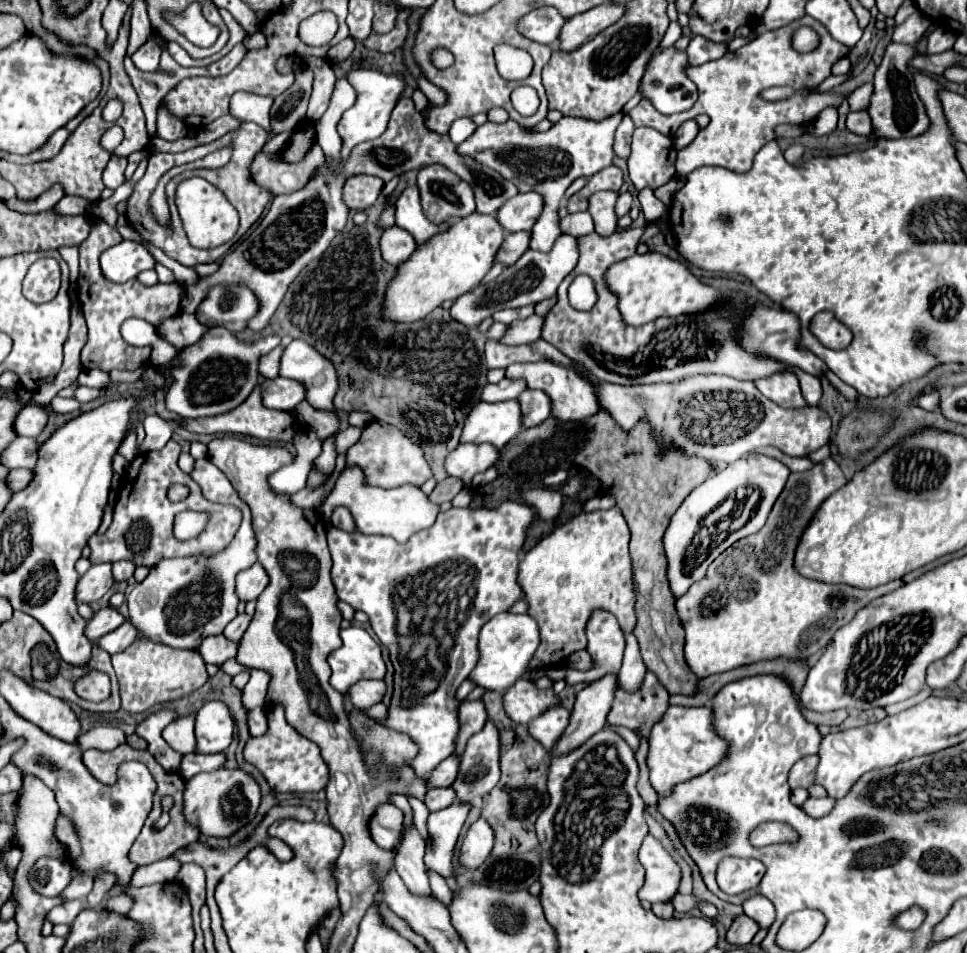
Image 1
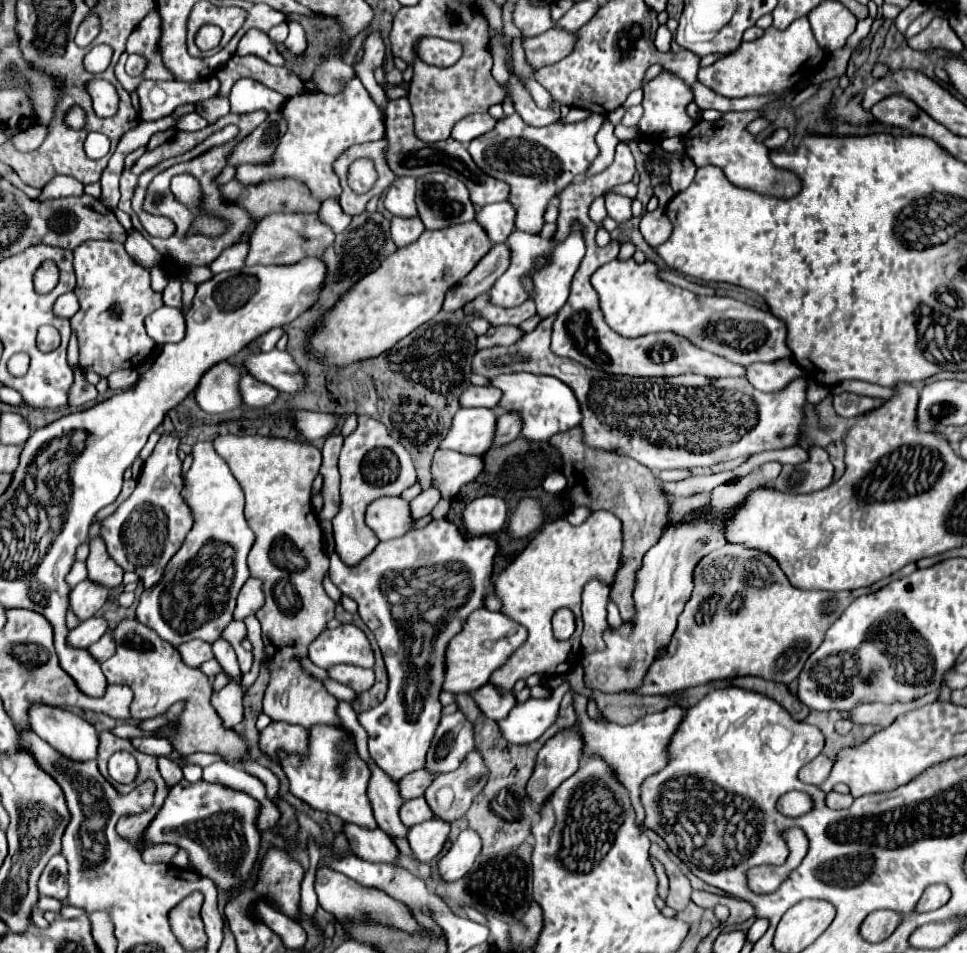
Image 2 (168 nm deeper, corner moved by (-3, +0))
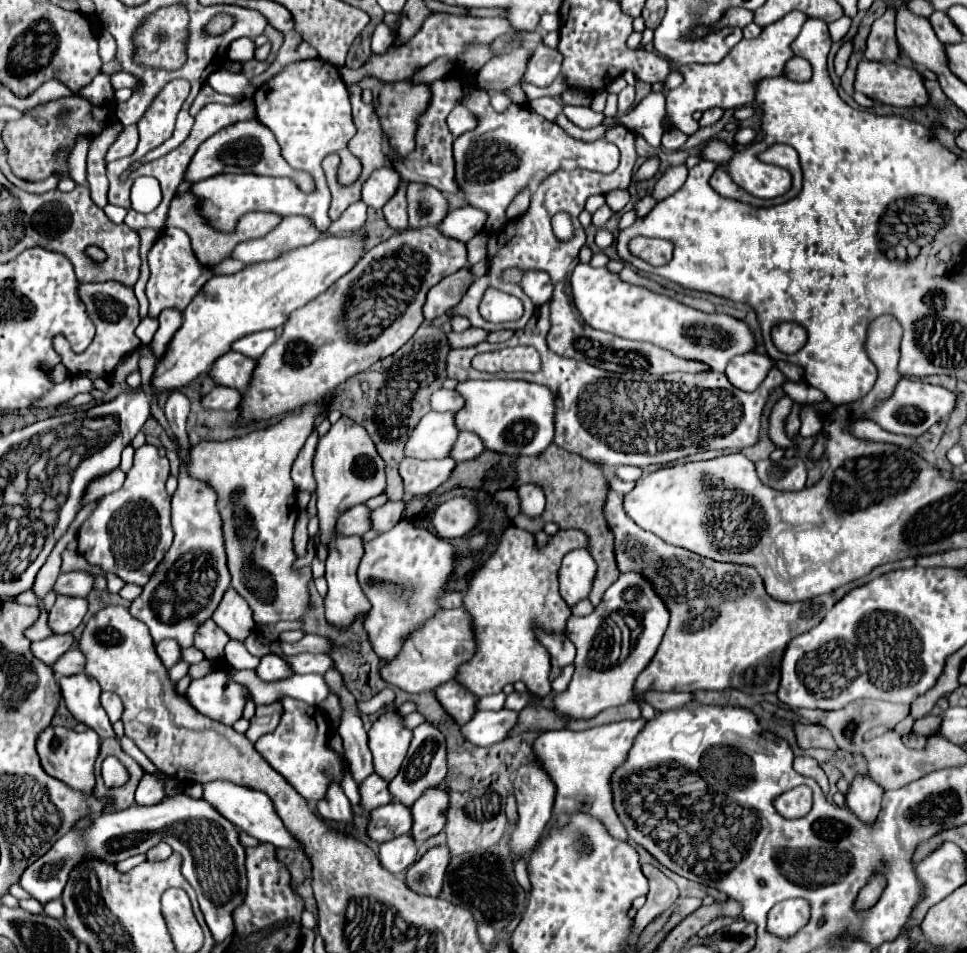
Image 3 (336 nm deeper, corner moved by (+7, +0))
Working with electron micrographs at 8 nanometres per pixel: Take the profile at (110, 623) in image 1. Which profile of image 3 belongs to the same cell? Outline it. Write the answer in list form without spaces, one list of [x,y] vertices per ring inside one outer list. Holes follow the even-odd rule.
[[[53,634],[45,640],[39,640],[39,642],[33,642],[31,648],[33,648],[33,654],[43,660],[45,664],[53,666],[75,642],[75,636],[73,634]]]

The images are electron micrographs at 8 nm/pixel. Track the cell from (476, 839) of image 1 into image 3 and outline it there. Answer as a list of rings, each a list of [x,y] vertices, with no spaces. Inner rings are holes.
[[[447,844],[431,848],[421,860],[417,860],[409,870],[405,882],[415,892],[425,896],[437,896],[441,892],[443,876],[451,862],[451,850]]]

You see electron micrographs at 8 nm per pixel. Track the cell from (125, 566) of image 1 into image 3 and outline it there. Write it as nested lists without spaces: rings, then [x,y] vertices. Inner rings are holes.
[[[75,570],[75,572],[65,572],[59,574],[53,590],[57,594],[65,594],[65,596],[81,596],[85,598],[91,590],[93,590],[93,582],[95,576],[85,572],[85,570]]]

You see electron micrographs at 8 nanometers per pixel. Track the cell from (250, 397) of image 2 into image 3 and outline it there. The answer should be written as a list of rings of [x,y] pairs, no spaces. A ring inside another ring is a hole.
[[[215,386],[203,396],[203,406],[211,410],[235,410],[243,402],[243,392],[227,386]]]

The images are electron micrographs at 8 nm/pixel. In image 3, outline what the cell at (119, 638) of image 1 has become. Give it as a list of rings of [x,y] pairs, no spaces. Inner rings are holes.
[[[71,648],[69,652],[65,652],[65,656],[61,656],[61,660],[57,660],[57,664],[53,666],[53,672],[63,674],[63,676],[71,676],[71,674],[79,674],[85,670],[85,654],[79,648]]]

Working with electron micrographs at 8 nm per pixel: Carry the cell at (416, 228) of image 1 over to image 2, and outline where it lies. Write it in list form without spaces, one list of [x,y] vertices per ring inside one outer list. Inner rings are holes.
[[[397,176],[393,184],[387,188],[383,198],[385,208],[393,216],[417,216],[417,204],[415,204],[415,178],[409,176]]]

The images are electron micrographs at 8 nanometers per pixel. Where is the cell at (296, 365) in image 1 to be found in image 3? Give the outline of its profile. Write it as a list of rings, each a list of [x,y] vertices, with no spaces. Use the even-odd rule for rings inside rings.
[[[231,350],[213,364],[209,374],[215,378],[217,384],[225,384],[225,386],[245,392],[249,388],[255,366],[257,366],[257,362],[253,358]]]

